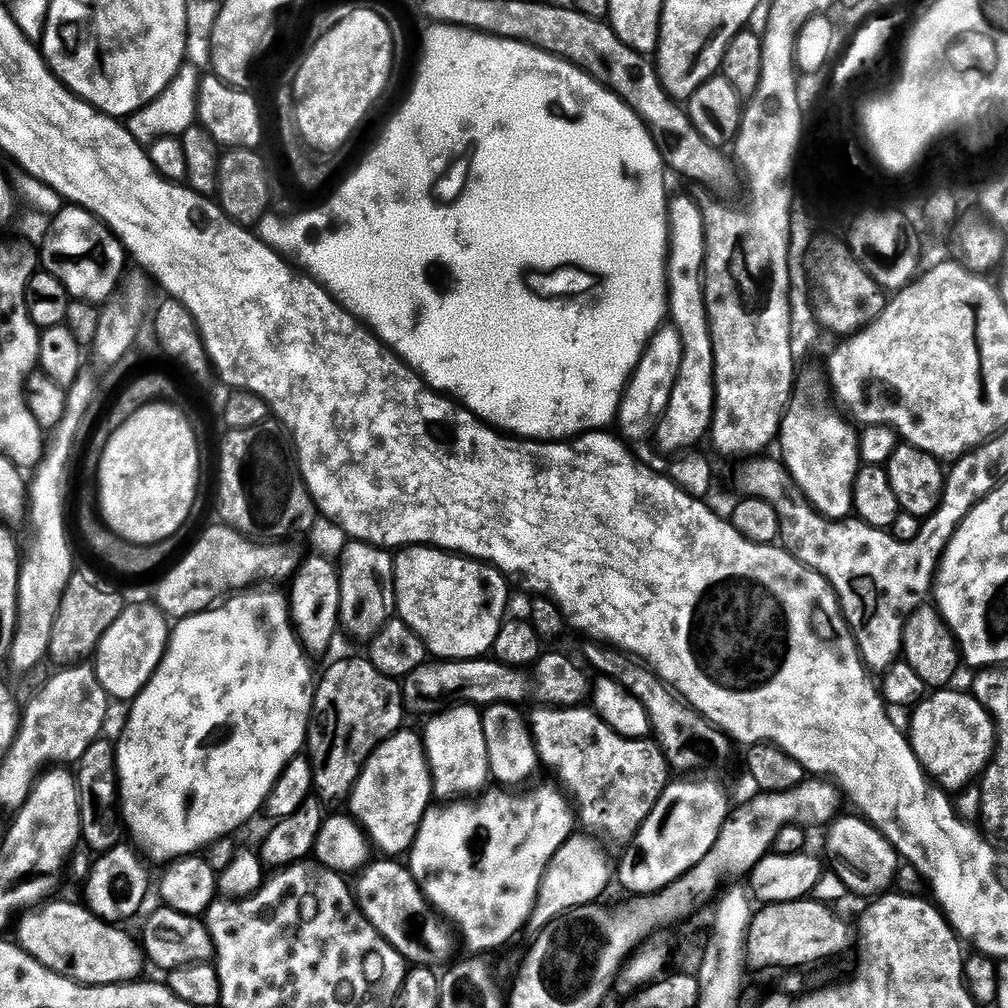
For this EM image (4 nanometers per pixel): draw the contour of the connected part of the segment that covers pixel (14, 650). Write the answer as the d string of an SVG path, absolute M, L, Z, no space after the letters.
M81 374L67 389L68 401L62 422L51 429L46 440L44 456L36 465L28 484L27 523L32 523L32 541L23 553L18 582L16 629L8 651L7 663L16 672L32 672L43 660L49 659L50 634L62 606L62 594L74 571L72 544L68 541L68 467L72 464L72 451L76 448L76 435L84 415L92 408L96 386L88 374Z

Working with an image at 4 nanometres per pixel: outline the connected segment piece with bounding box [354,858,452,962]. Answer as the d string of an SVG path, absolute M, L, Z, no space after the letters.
M396 858L376 859L355 877L356 884L354 880L354 895L360 913L371 922L374 930L378 930L378 934L382 934L382 938L386 938L386 942L390 942L390 946L394 946L394 950L404 955L405 961L423 961L420 960L424 956L420 940L428 947L430 955L444 959L452 950L452 938L444 929L445 923L425 900L418 882L412 877L411 867L404 865L403 868Z

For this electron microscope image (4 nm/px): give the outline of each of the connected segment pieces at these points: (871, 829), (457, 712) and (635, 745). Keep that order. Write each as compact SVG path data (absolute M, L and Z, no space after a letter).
M841 815L832 821L828 832L828 860L831 875L839 878L849 893L876 898L893 887L896 873L902 867L902 857L889 840L874 825L859 815Z
M457 703L455 707L438 713L422 728L428 765L432 767L432 795L437 801L444 800L440 802L460 802L475 797L490 784L486 734L482 731L484 713L474 704Z
M540 706L537 707L537 712L530 716L530 727L532 730L532 737L536 743L536 753L540 755L540 763L546 769L556 772L556 776L565 784L563 787L566 789L567 795L574 801L574 812L578 817L578 824L580 824L585 833L589 837L595 838L595 836L601 836L604 840L609 840L612 844L620 844L619 846L627 845L638 834L640 827L646 822L646 818L650 818L650 810L654 810L654 806L658 802L658 798L662 798L662 794L668 789L670 783L670 765L666 754L660 748L660 745L656 743L655 739L645 738L642 740L635 740L634 738L626 738L625 736L619 736L619 734L610 726L606 726L599 714L591 707L581 706L578 708L558 708L555 706Z

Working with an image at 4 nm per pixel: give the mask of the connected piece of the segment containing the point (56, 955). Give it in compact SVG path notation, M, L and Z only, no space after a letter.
M55 900L25 911L19 917L21 919L20 925L16 928L14 940L15 943L19 944L22 951L30 954L30 958L42 962L42 966L83 984L124 984L128 980L141 979L143 972L140 971L143 970L144 964L146 965L143 947L137 941L135 944L123 932L123 927L100 920L83 903L67 904L64 900Z

